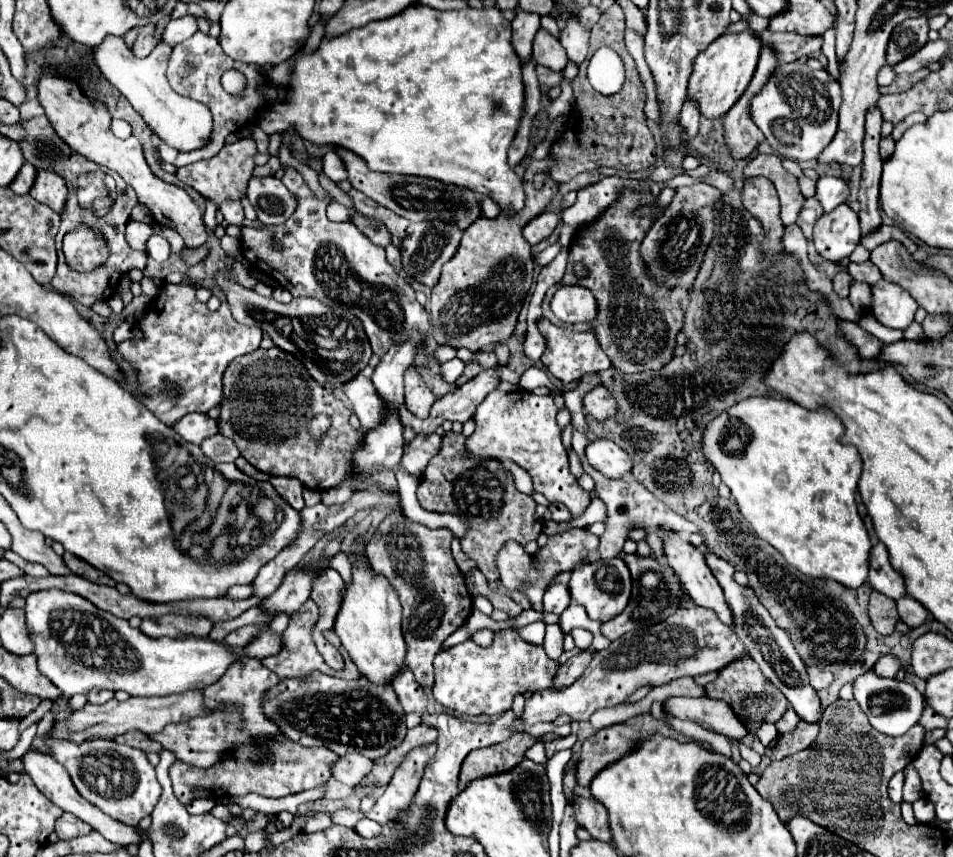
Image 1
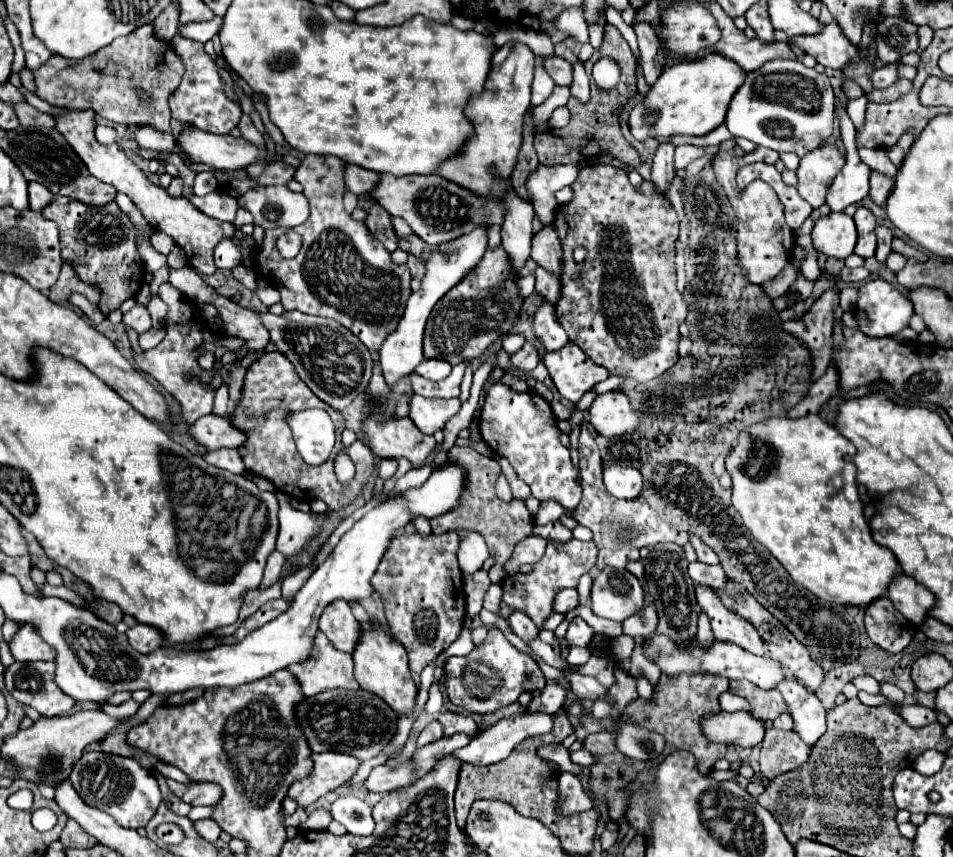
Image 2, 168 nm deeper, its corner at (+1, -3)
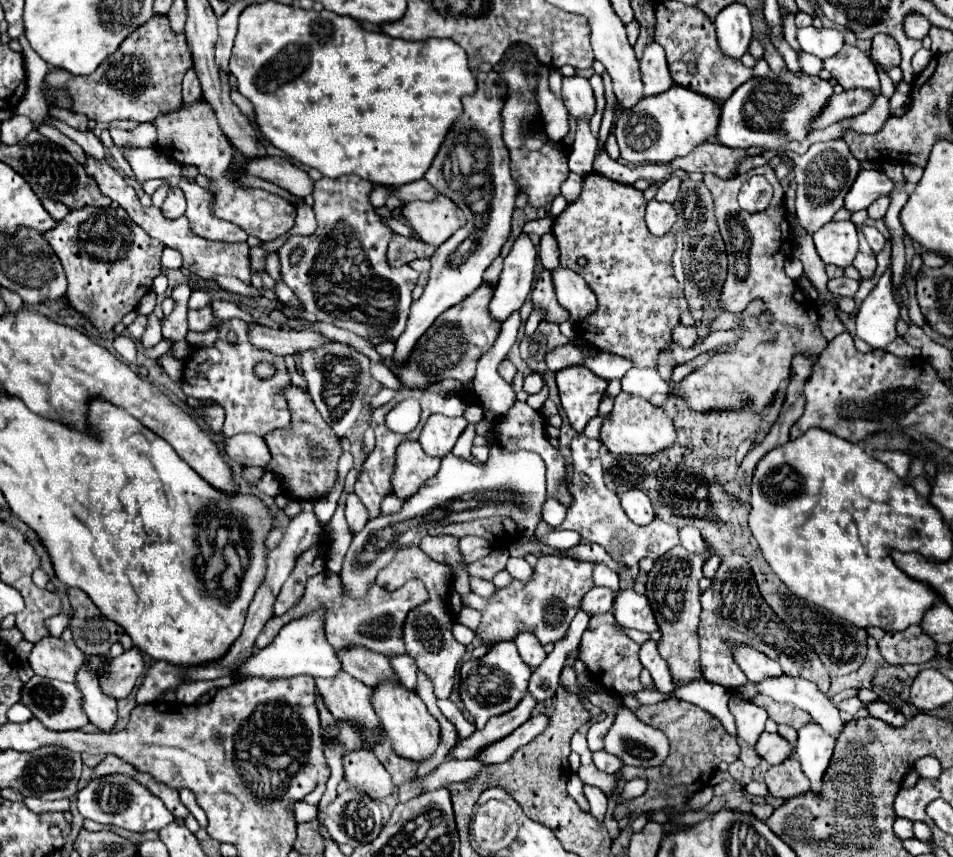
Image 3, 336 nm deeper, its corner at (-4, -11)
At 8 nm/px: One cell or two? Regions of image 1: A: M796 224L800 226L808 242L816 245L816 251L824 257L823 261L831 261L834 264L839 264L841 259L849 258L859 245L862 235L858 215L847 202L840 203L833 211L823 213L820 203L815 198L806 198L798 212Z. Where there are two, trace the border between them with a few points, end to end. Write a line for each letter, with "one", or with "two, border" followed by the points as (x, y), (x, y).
A: two, border (823, 214), (813, 224), (811, 241)

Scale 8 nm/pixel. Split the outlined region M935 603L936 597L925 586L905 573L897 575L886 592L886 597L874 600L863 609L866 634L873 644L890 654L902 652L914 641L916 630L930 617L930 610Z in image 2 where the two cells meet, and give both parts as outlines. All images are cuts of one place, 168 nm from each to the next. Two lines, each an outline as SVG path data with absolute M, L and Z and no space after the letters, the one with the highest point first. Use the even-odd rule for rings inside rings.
M905 573L896 576L886 592L886 598L916 629L930 617L930 610L936 603L936 597L931 591Z
M878 598L863 611L866 634L880 649L895 655L914 641L916 627L895 609L889 598Z

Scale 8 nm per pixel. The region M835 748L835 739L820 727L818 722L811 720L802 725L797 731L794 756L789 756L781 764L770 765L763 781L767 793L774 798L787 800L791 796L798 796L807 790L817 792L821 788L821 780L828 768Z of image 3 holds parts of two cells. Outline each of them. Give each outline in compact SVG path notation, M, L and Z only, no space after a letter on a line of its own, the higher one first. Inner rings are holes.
M811 720L797 731L794 756L800 761L804 775L810 780L810 790L817 792L835 748L835 739Z
M789 756L781 764L770 765L763 781L767 793L782 800L807 792L811 785L795 756Z

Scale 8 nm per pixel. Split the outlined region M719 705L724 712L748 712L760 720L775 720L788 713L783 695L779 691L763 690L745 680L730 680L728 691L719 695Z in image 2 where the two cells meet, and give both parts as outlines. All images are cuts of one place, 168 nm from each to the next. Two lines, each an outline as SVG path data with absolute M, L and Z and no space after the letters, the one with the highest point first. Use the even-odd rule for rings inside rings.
M730 680L728 692L748 700L753 716L760 720L775 720L780 714L788 713L783 695L779 691L763 690L745 680Z
M728 691L723 692L723 694L719 695L719 705L724 712L733 713L743 711L752 713L752 709L748 703L748 700Z

